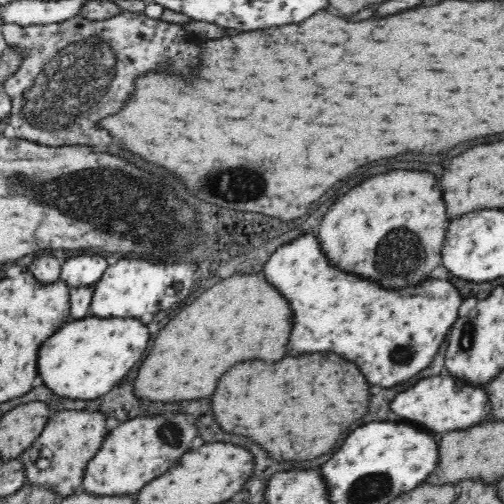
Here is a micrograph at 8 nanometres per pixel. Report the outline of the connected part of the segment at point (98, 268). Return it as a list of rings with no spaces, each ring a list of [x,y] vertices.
[[[74,256],[62,264],[62,280],[70,286],[90,286],[97,283],[108,268],[106,258],[102,256]]]

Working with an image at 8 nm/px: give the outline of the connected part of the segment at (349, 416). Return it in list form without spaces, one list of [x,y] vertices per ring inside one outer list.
[[[334,352],[310,354],[310,356],[284,356],[278,362],[248,360],[234,364],[212,396],[212,408],[218,424],[232,434],[250,436],[256,440],[274,460],[312,460],[334,448],[338,438],[350,428],[358,418],[362,418],[370,404],[370,384],[358,370],[354,362],[340,358]]]

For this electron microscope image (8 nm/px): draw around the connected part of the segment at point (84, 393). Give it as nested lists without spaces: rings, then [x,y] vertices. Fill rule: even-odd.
[[[90,314],[90,318],[82,318],[82,320],[66,324],[54,336],[50,336],[46,344],[42,344],[40,356],[38,356],[38,372],[44,384],[58,396],[72,398],[72,400],[94,400],[110,392],[130,372],[130,368],[146,352],[148,340],[150,340],[148,328],[138,318],[122,320],[122,318],[100,318]]]

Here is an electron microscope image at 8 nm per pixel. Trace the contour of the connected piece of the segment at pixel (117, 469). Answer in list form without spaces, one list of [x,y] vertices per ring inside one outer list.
[[[166,412],[160,416],[134,418],[122,422],[106,438],[98,454],[88,462],[84,474],[84,490],[90,494],[118,496],[142,490],[150,480],[162,476],[178,458],[188,452],[192,440],[198,436],[198,426],[182,412]]]

